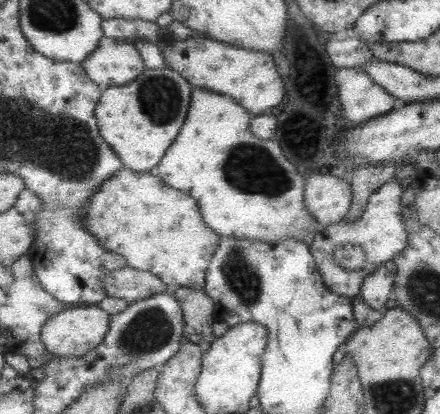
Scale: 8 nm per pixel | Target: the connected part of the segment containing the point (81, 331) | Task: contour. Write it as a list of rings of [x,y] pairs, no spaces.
[[[97,305],[73,306],[61,315],[48,320],[41,332],[42,340],[47,345],[50,356],[85,356],[89,350],[99,346],[111,330],[112,317]]]

